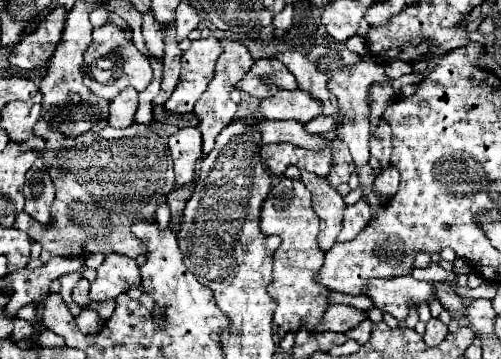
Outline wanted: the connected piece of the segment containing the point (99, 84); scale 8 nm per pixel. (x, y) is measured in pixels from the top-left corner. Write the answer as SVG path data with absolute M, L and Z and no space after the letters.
M104 23L100 27L94 27L92 31L92 43L84 53L84 85L92 89L98 97L104 99L114 99L118 93L122 93L126 87L134 87L138 91L144 91L150 81L152 81L152 67L146 55L142 55L132 39L128 39L128 33L114 25L114 23Z

